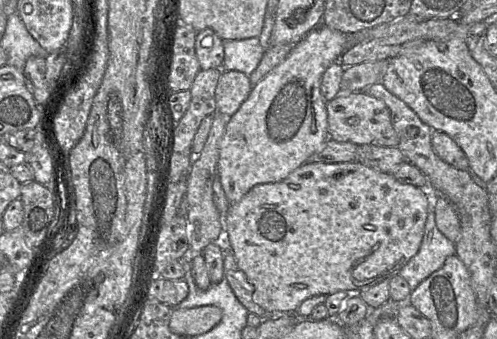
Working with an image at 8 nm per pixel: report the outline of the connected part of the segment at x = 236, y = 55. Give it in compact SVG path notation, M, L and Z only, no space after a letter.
M257 37L243 40L224 40L222 71L239 71L249 76L258 67L264 53Z

